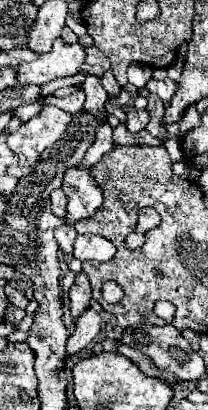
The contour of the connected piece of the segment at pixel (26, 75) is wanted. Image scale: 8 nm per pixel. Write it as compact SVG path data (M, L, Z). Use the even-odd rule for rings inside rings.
M58 37L48 53L38 55L38 59L34 59L32 63L22 61L16 67L16 79L18 85L26 83L44 85L58 77L76 75L82 63L84 63L84 47L80 43L68 45Z

